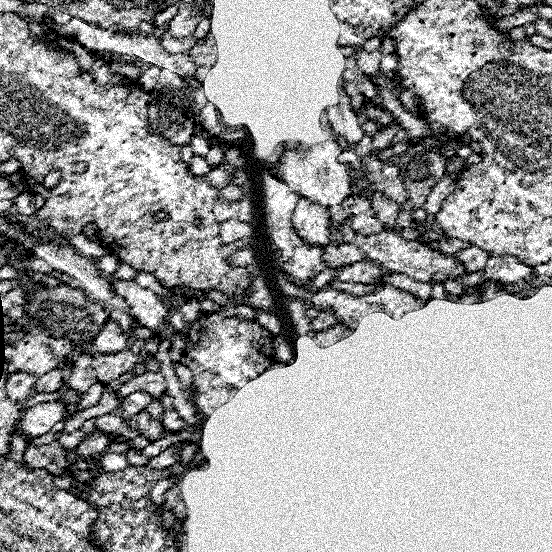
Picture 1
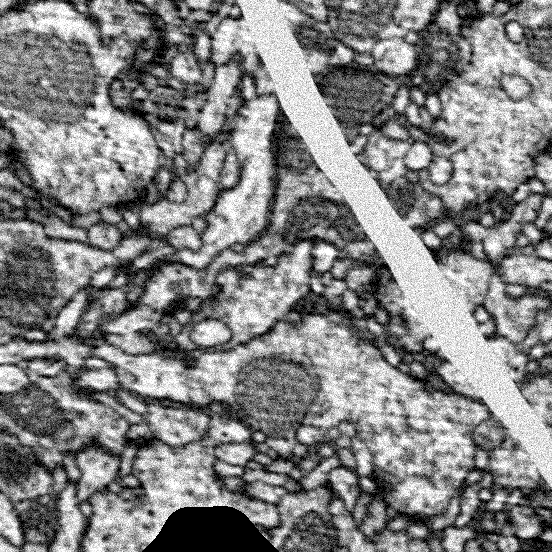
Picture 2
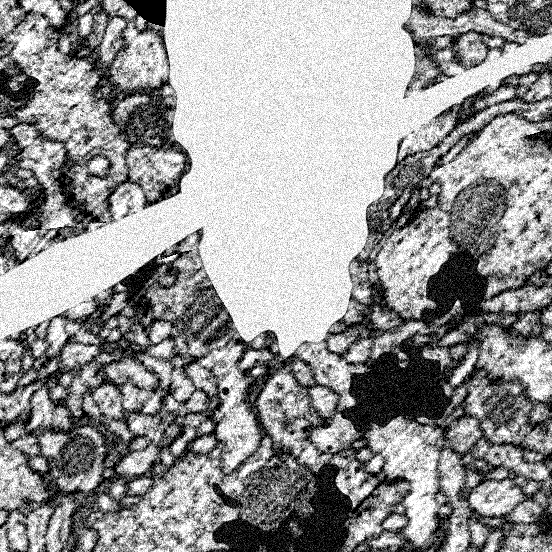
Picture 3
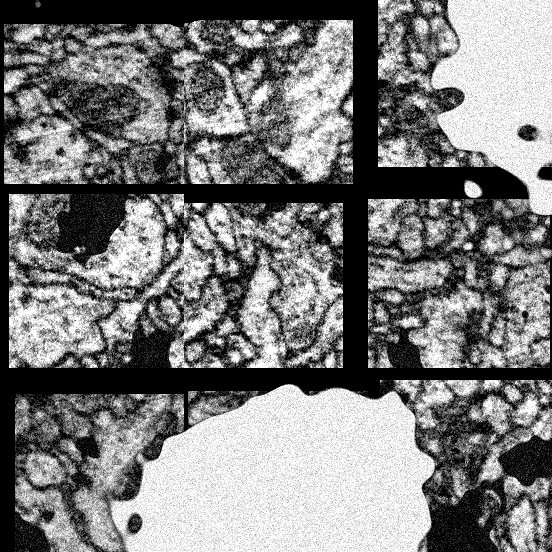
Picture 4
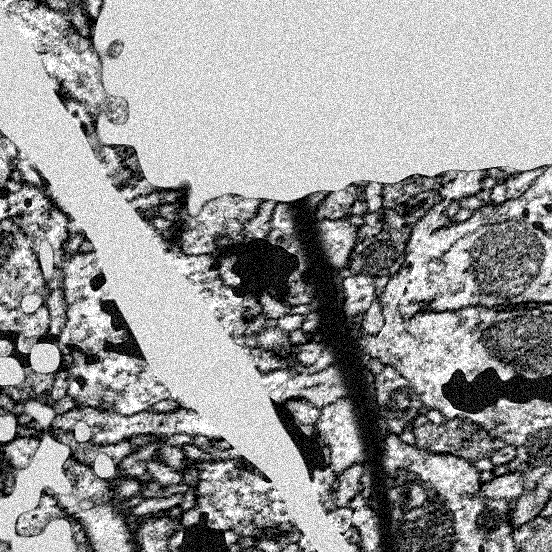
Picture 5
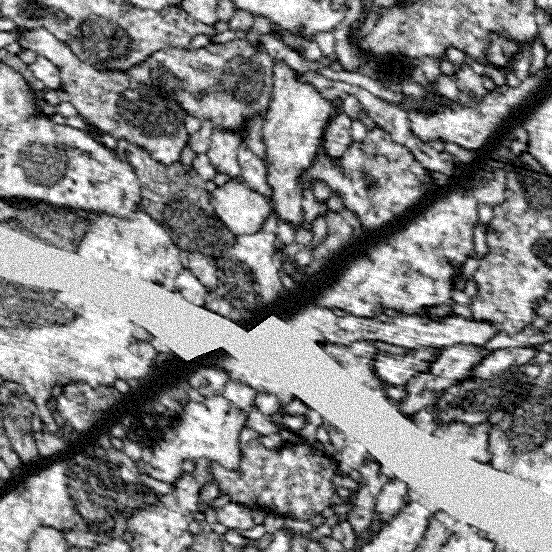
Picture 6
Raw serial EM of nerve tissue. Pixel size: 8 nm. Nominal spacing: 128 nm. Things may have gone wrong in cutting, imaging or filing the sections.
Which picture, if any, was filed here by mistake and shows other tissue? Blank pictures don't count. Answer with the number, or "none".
none

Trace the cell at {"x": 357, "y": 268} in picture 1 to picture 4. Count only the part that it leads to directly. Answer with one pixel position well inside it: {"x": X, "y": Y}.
{"x": 173, "y": 315}

